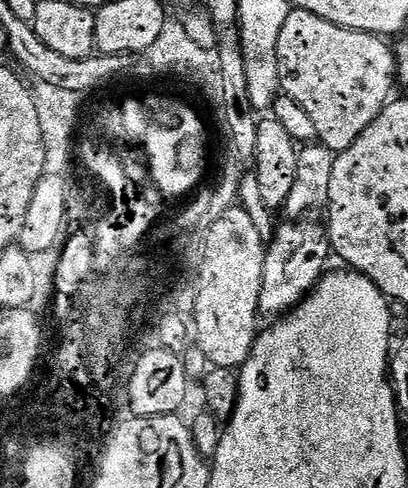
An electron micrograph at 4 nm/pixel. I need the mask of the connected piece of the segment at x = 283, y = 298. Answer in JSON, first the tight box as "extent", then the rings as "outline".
{"extent":[259,219,331,317],"outline":[[[300,219],[295,223],[281,224],[274,232],[271,241],[267,244],[263,259],[262,291],[259,295],[261,314],[270,313],[272,317],[291,312],[315,288],[323,277],[327,266],[326,259],[331,256],[331,242],[326,240],[326,229],[323,224],[311,225],[311,220]]]}

